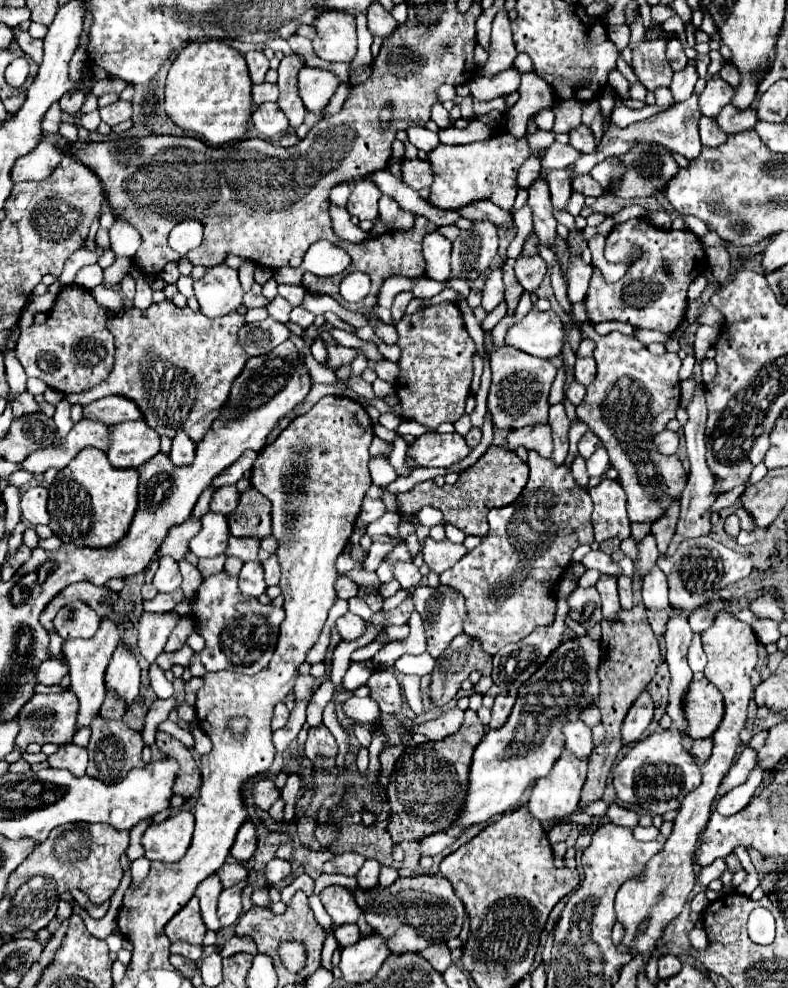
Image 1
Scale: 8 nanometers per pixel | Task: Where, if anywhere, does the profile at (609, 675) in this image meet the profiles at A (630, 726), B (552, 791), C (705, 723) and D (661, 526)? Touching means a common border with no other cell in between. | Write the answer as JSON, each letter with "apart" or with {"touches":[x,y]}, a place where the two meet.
{"A":{"touches":[625,717]},"B":{"touches":[585,781]},"C":"apart","D":{"touches":[655,542]}}

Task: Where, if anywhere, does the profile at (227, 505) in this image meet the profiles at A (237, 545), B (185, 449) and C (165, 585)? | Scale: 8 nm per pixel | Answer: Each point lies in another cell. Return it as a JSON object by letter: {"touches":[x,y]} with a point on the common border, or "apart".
{"A":"apart","B":"apart","C":"apart"}

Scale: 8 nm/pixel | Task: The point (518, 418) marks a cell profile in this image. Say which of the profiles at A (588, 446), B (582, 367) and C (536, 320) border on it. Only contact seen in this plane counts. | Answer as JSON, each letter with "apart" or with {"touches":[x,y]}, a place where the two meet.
{"A":"apart","B":"apart","C":{"touches":[527,353]}}

